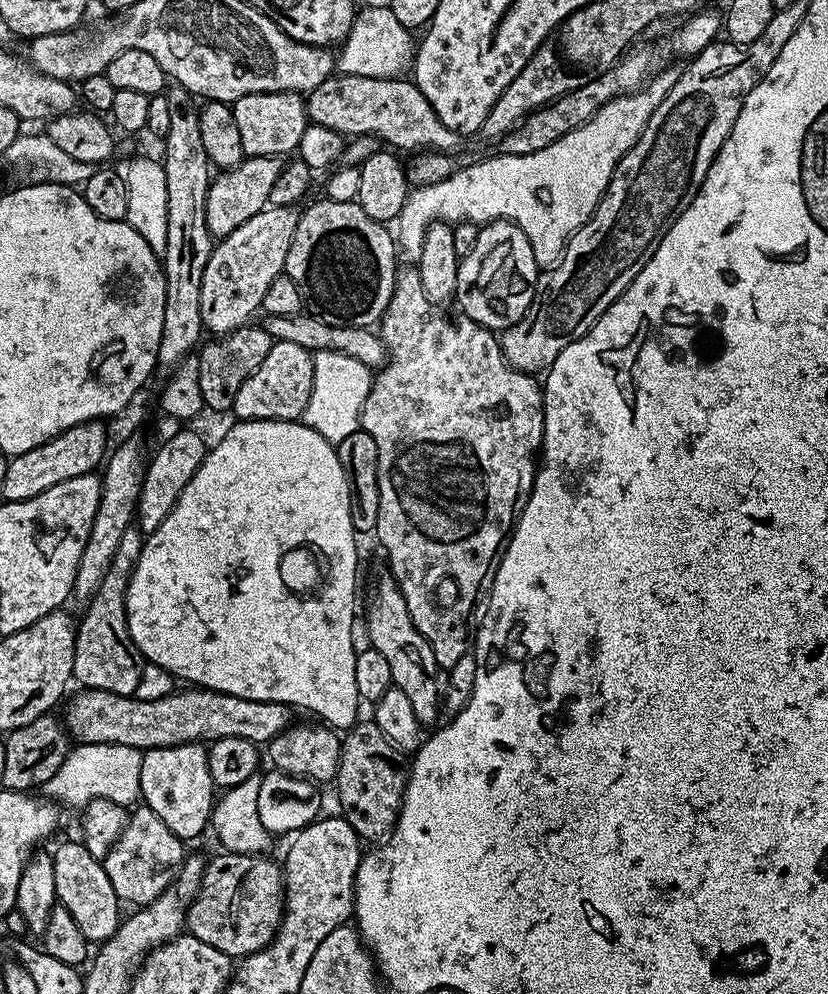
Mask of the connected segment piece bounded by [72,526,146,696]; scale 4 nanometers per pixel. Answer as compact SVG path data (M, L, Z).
M136 526L128 528L126 534L122 534L122 542L118 542L118 550L114 550L114 558L110 558L98 590L87 601L85 608L88 609L76 624L72 679L85 689L106 690L119 696L130 696L135 693L142 678L146 661L128 633L126 590L134 574L134 566L142 554L144 541L145 537Z

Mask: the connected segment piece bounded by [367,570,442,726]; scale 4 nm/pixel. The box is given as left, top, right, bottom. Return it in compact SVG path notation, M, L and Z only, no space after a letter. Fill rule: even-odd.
M383 570L372 580L372 593L368 596L368 640L367 643L390 666L392 683L398 690L406 693L414 714L418 714L421 725L435 725L436 715L442 712L442 693L435 685L435 674L438 669L434 650L430 650L430 642L418 634L414 622L410 618L410 610L406 610L406 598L402 598L400 587L392 577L391 571Z

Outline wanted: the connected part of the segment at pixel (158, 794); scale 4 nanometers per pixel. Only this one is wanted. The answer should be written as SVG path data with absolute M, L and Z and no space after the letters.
M203 743L179 744L173 748L149 748L142 755L140 795L143 803L185 842L191 842L209 827L214 807L208 749Z

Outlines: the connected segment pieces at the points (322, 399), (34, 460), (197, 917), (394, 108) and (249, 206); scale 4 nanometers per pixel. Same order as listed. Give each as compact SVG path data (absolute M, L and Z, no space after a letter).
M317 352L312 361L314 386L310 390L310 402L306 402L302 422L335 446L360 428L360 411L372 389L374 372L358 358L348 357L344 352Z
M87 420L50 437L42 446L34 446L34 450L26 450L11 457L8 460L6 478L2 481L3 499L9 501L34 498L34 494L42 494L42 490L50 490L50 486L58 486L58 482L95 473L103 465L110 448L108 432L104 426L104 420Z
M227 850L219 854L221 856L205 863L200 891L188 906L186 928L191 935L206 942L206 946L214 946L214 950L222 950L222 954L233 958L243 958L262 950L276 937L286 907L284 873L281 865L277 861L275 864L268 854L242 854Z
M333 74L322 82L313 92L307 93L306 103L308 106L308 119L318 126L326 126L334 130L337 134L345 138L353 136L375 136L377 141L386 143L393 149L416 148L412 150L431 150L434 152L455 153L456 147L462 140L461 133L450 130L434 114L430 102L422 94L422 90L408 78L393 78L391 76L345 76L343 74Z
M249 156L238 166L221 171L213 179L206 194L206 226L213 237L229 236L234 230L238 230L238 226L242 226L242 222L246 222L246 218L254 218L254 214L269 207L270 189L274 187L274 182L278 182L281 167L281 161L275 156Z

